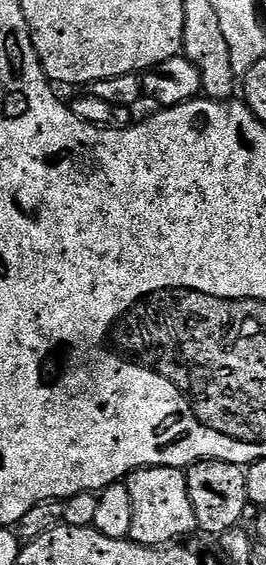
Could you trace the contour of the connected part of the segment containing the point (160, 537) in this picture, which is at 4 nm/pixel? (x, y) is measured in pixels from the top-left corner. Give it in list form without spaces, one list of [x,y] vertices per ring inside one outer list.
[[[141,467],[133,471],[124,480],[127,489],[131,489],[131,505],[135,505],[135,517],[131,521],[129,539],[144,547],[163,547],[176,544],[184,535],[198,530],[195,509],[191,505],[191,493],[187,489],[185,471],[180,467]]]

